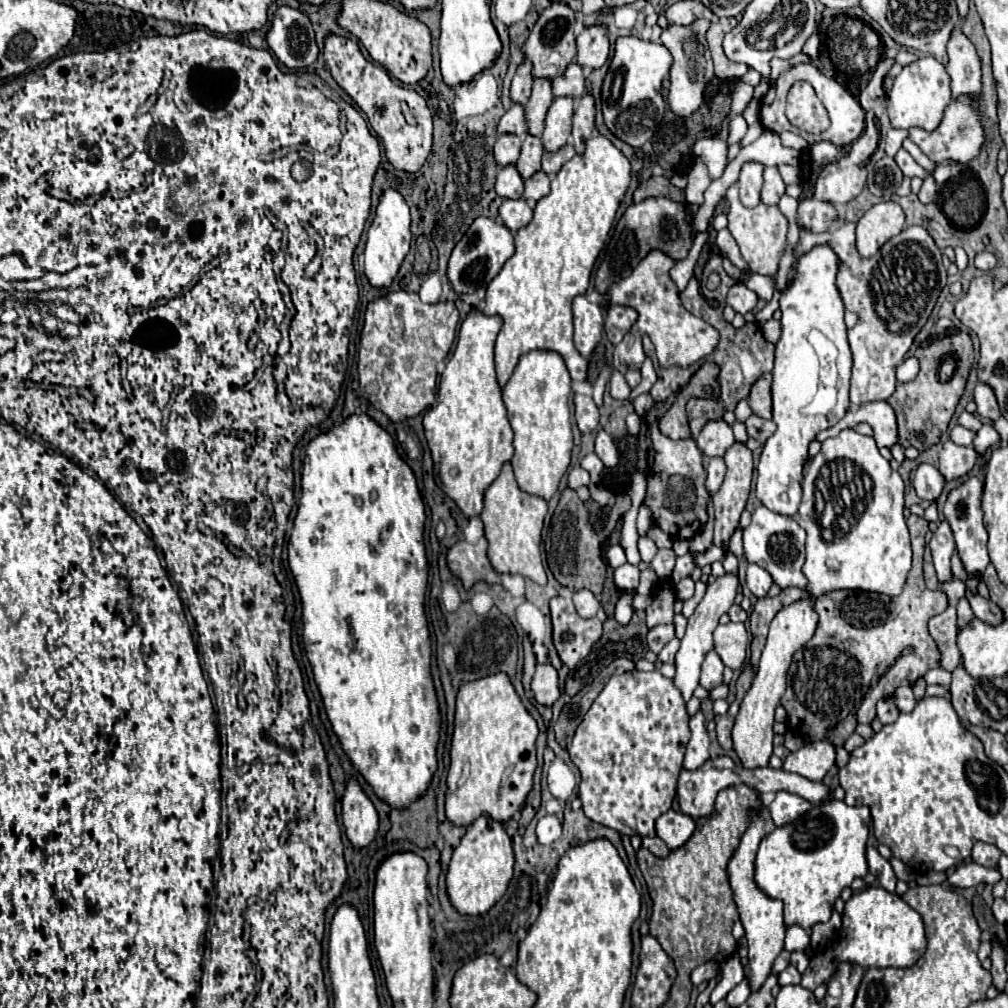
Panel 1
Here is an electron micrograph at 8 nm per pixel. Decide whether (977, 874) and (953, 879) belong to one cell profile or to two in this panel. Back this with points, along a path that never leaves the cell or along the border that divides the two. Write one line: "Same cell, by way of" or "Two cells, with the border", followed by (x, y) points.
Same cell, by way of (976, 871)

